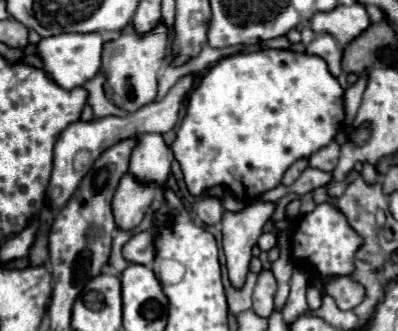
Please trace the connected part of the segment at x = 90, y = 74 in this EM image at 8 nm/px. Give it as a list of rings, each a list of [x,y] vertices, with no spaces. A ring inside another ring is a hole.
[[[98,32],[88,34],[60,34],[42,38],[38,42],[38,54],[44,60],[44,70],[66,90],[82,86],[90,78],[94,78],[102,66],[102,46],[104,38]]]

